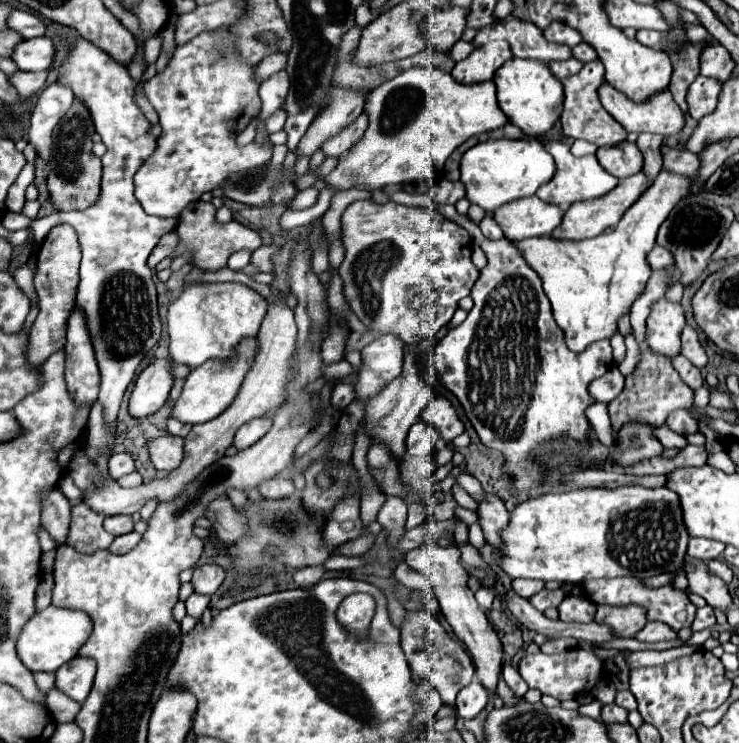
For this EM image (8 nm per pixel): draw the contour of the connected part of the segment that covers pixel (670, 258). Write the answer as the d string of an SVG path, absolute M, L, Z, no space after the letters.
M656 245L650 255L648 255L648 263L652 269L660 269L660 267L668 267L674 265L674 255L668 249L662 249L660 245Z

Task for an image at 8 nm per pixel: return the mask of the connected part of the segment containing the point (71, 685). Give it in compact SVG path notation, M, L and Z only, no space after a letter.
M74 657L56 671L56 687L74 701L82 703L94 685L94 675L96 675L94 659Z

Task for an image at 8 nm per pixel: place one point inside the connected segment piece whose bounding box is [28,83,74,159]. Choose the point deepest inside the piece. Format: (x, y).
(55, 100)

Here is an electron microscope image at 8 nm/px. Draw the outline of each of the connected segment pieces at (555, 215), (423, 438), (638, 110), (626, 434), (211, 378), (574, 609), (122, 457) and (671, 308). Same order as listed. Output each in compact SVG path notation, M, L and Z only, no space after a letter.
M536 195L516 199L494 211L500 229L510 241L524 241L530 237L550 235L554 227L560 225L564 211L556 205L540 201Z
M418 421L408 431L406 449L412 457L428 457L436 451L438 439L440 435L436 433L436 429L432 429L430 425L424 425L424 421Z
M604 83L600 87L600 101L604 105L604 109L628 131L628 133L660 133L664 137L668 135L676 135L684 129L686 125L686 119L684 119L684 113L682 109L676 105L676 101L672 99L672 93L670 91L664 91L664 93L658 93L654 95L652 99L648 99L646 103L634 103L630 101L624 93L620 93L618 89L614 89L612 85Z
M626 425L614 435L612 453L606 463L612 467L630 467L644 459L662 457L664 445L654 437L654 429L648 425Z
M256 339L242 341L238 351L240 351L240 357L236 361L208 361L196 369L192 369L190 375L186 377L186 383L184 383L184 389L182 389L178 401L174 403L170 417L178 419L180 423L198 425L198 423L210 421L212 417L218 417L224 409L228 409L230 401L236 397L236 393L244 381L244 373L248 373L248 365L252 363L252 357L256 351Z
M566 597L560 607L560 621L576 621L576 623L590 623L596 615L596 603L580 597Z
M112 453L108 467L110 467L111 478L115 480L136 470L135 462L128 453Z
M666 299L658 301L652 307L650 317L646 319L646 345L654 353L666 357L678 357L682 353L680 333L686 325L680 303L670 303Z

